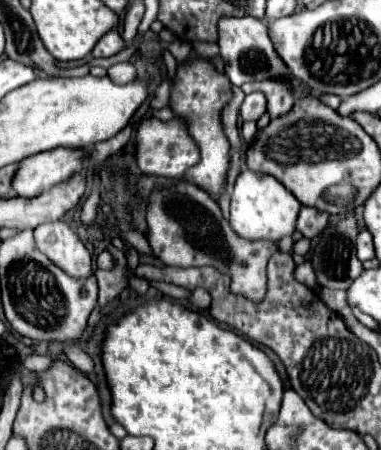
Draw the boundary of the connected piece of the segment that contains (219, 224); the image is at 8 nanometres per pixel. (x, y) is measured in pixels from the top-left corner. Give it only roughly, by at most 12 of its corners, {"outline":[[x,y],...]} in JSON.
{"outline":[[194,184],[156,190],[148,242],[166,266],[214,266],[262,302],[270,240],[240,238]]}

